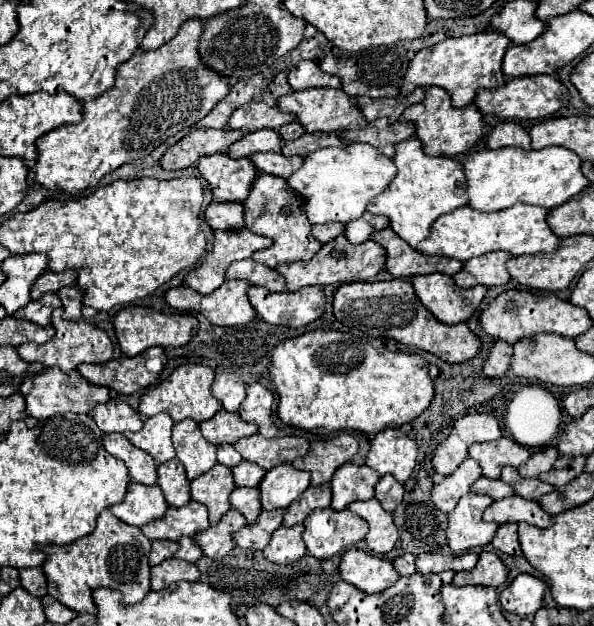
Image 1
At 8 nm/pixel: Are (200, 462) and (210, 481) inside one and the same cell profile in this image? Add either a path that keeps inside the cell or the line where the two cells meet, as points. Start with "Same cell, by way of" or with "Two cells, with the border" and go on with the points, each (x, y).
Two cells, with the border (190, 481), (195, 480), (201, 474), (205, 474), (205, 472), (211, 470), (218, 463)

